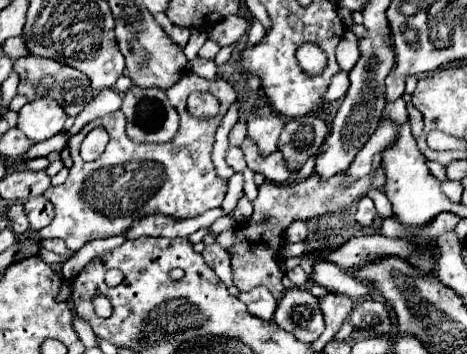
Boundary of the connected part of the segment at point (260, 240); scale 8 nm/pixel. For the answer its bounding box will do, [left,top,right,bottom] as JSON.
[228,168,384,300]

